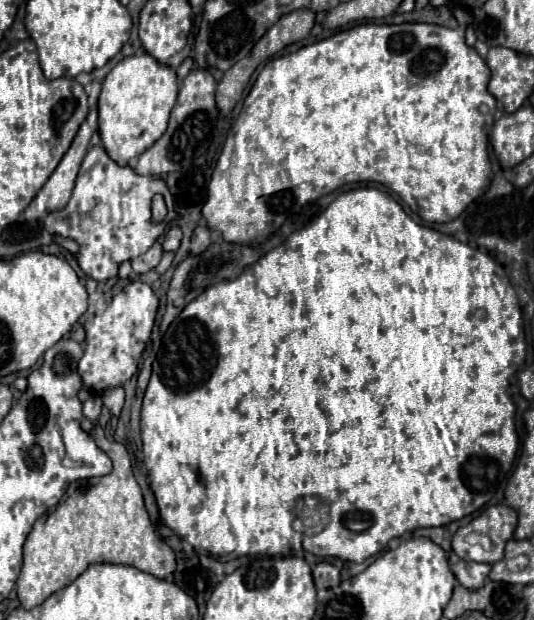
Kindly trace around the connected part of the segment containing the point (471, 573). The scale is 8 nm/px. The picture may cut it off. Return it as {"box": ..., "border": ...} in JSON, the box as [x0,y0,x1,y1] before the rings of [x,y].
{"box":[451,561,491,591],"border":[[[459,561],[451,567],[451,571],[455,573],[457,581],[471,589],[471,591],[477,591],[479,587],[483,587],[489,571],[491,571],[491,565],[487,563],[469,563],[469,561]]]}

